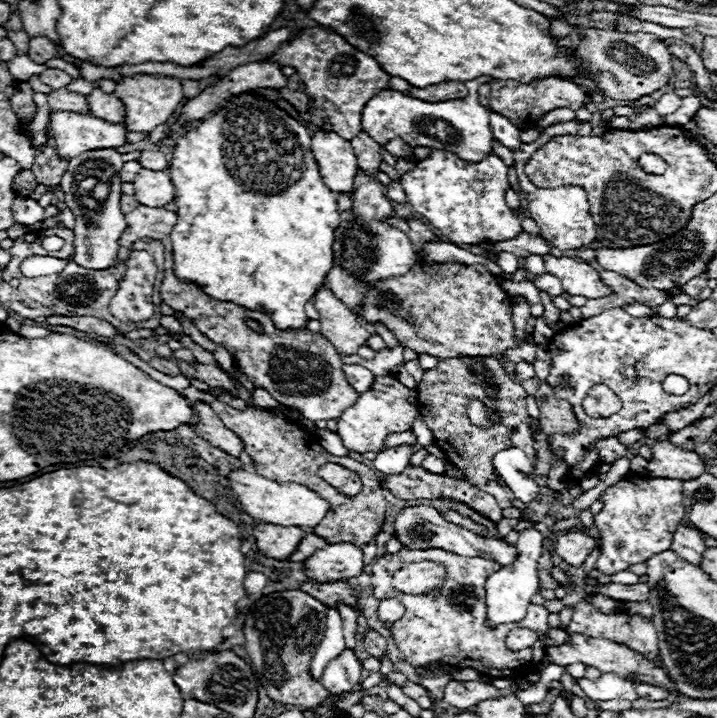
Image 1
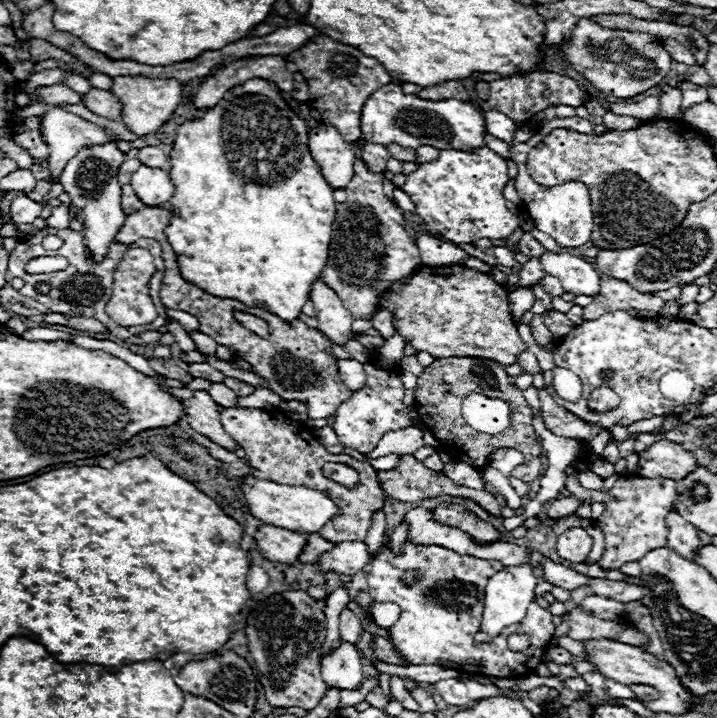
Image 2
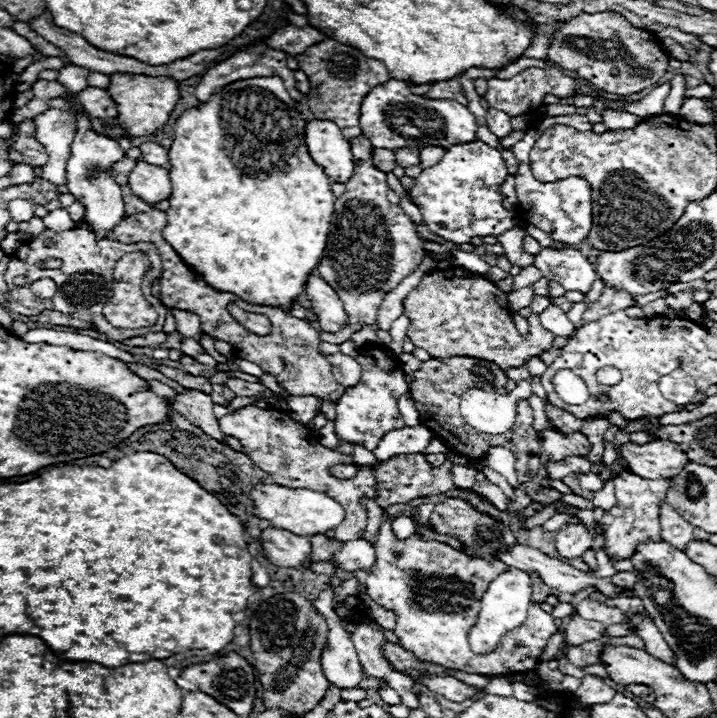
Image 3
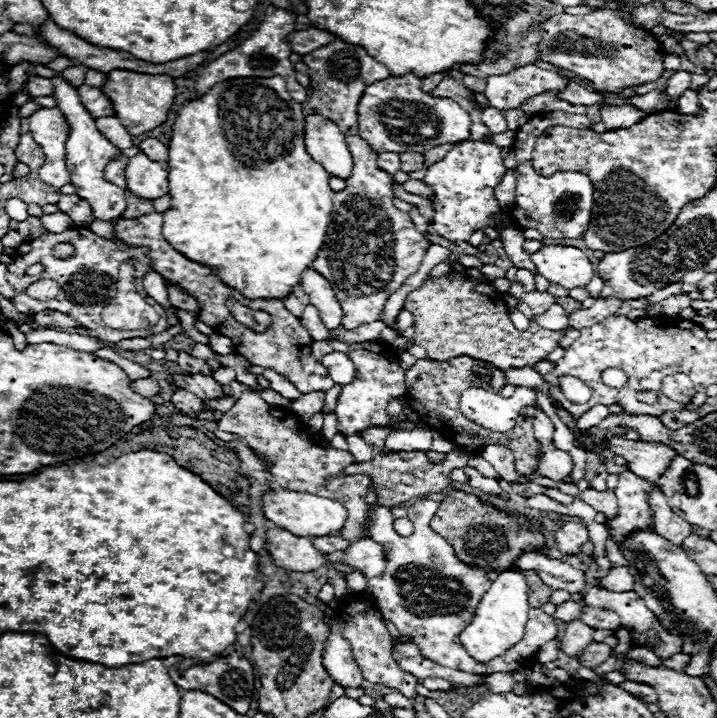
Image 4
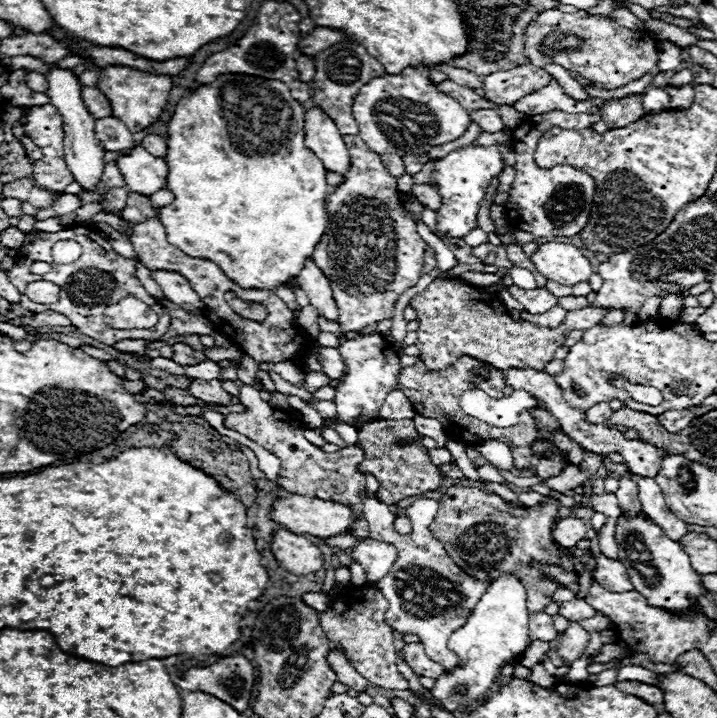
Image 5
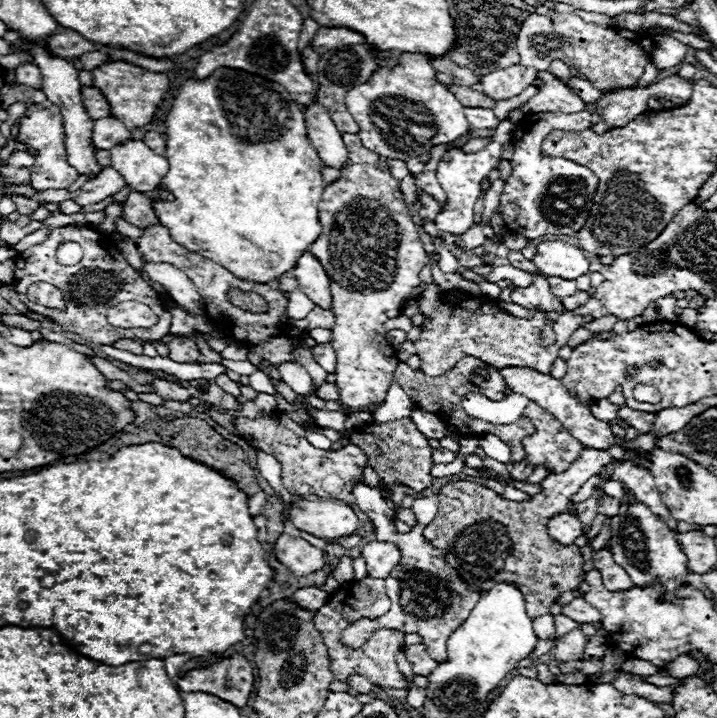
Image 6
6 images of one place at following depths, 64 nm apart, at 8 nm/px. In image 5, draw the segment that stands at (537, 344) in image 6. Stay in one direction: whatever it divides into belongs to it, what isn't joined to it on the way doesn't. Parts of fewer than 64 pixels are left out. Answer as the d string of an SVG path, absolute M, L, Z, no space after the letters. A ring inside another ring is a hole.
M460 278L456 280L434 280L424 292L410 300L416 310L418 320L418 348L422 352L420 360L430 370L442 370L454 364L460 356L472 356L476 360L488 362L502 372L508 368L536 368L544 370L544 364L552 360L554 350L564 344L568 332L578 328L592 328L602 322L610 312L608 308L582 308L566 314L562 326L550 330L538 324L516 324L502 300L484 288L472 286Z

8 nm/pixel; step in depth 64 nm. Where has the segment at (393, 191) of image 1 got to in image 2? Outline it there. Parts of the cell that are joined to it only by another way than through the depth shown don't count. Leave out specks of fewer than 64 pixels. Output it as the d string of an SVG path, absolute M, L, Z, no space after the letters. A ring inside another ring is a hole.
M396 188L396 190L392 192L392 196L394 196L394 202L396 202L400 208L410 210L410 212L414 212L414 210L416 210L416 208L414 208L414 204L410 202L410 196L408 196L402 188Z

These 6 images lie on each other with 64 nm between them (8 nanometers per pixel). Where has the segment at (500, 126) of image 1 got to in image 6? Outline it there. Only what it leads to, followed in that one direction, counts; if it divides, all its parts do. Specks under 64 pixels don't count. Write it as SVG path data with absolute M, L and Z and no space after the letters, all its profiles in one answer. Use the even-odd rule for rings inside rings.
M464 108L464 114L466 114L470 126L478 128L478 130L496 130L496 126L500 124L496 114L488 108Z

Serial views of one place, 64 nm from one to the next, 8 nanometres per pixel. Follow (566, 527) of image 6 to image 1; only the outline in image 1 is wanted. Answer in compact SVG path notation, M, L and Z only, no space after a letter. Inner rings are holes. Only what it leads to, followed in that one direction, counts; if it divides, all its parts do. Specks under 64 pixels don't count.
M582 530L566 532L556 540L556 554L570 566L582 566L586 556L594 550L594 540Z

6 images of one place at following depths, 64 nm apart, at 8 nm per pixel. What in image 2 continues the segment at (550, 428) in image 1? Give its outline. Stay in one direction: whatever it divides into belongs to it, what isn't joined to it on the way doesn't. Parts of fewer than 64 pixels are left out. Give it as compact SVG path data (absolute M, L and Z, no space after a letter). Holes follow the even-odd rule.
M540 390L540 410L542 410L544 426L556 436L590 440L600 432L594 424L588 424L588 422L576 418L564 406L556 404L554 398L548 394L548 390Z

